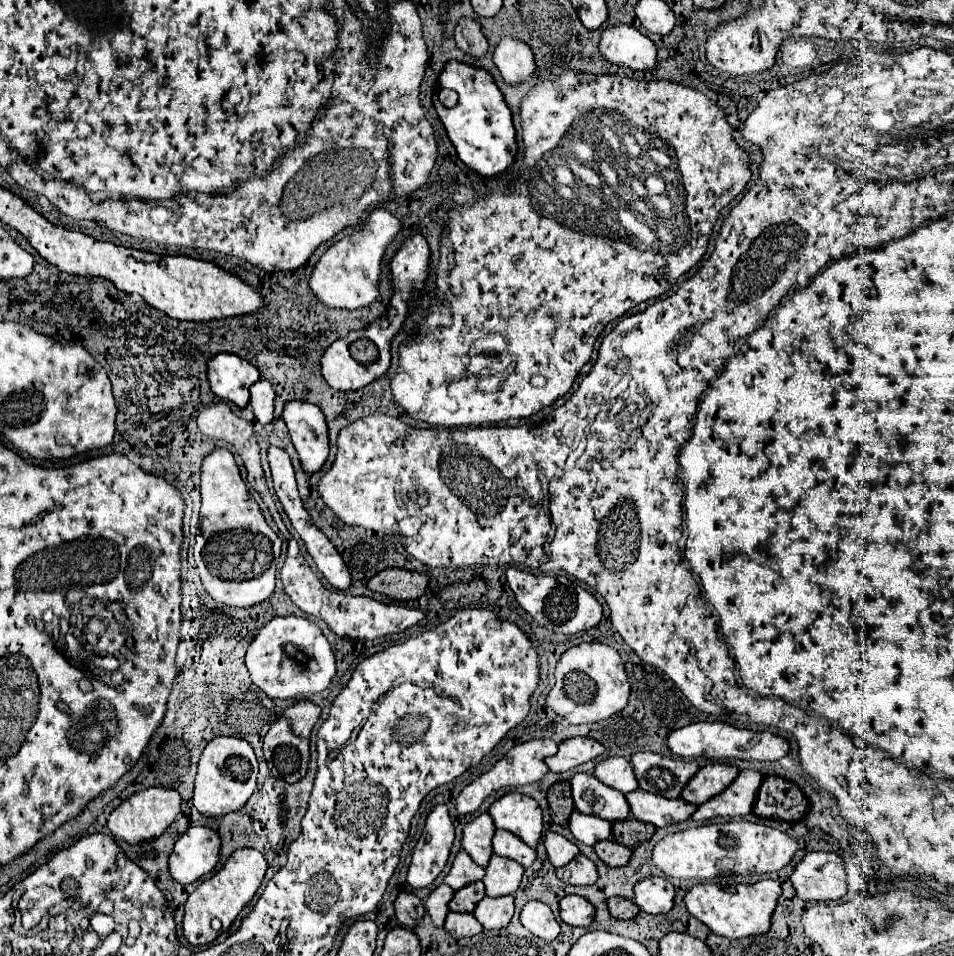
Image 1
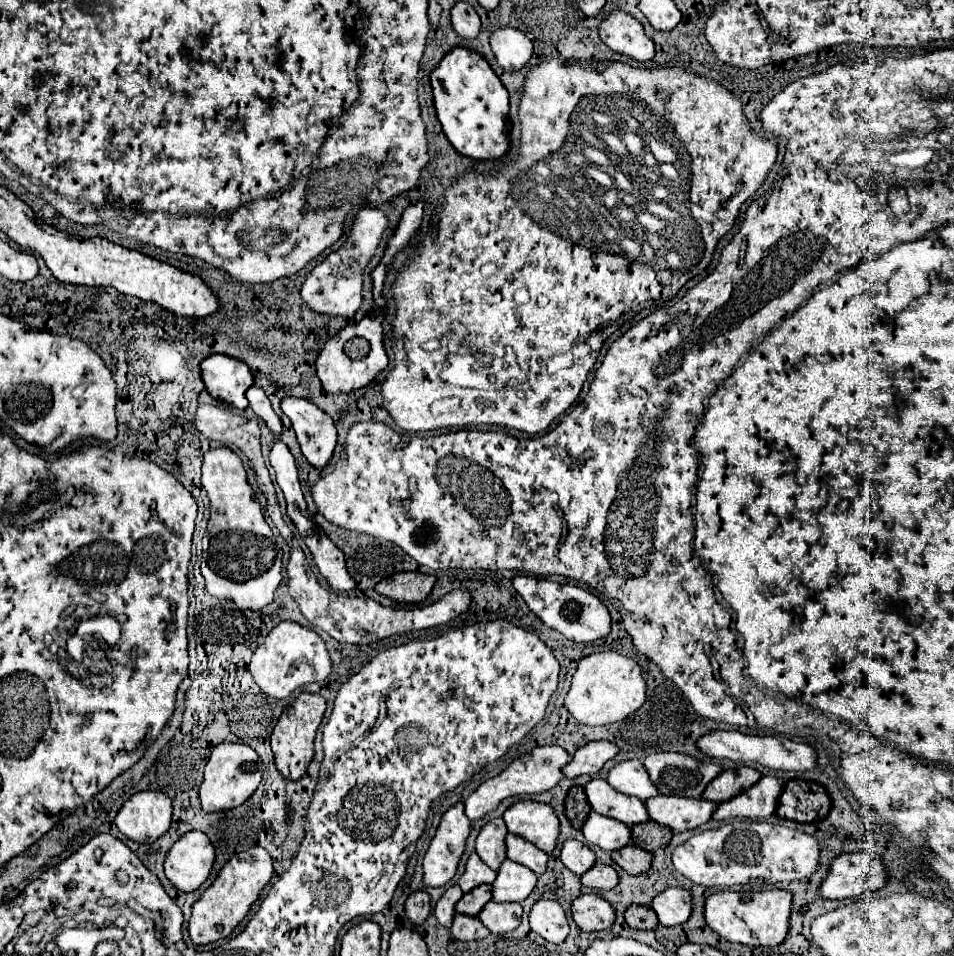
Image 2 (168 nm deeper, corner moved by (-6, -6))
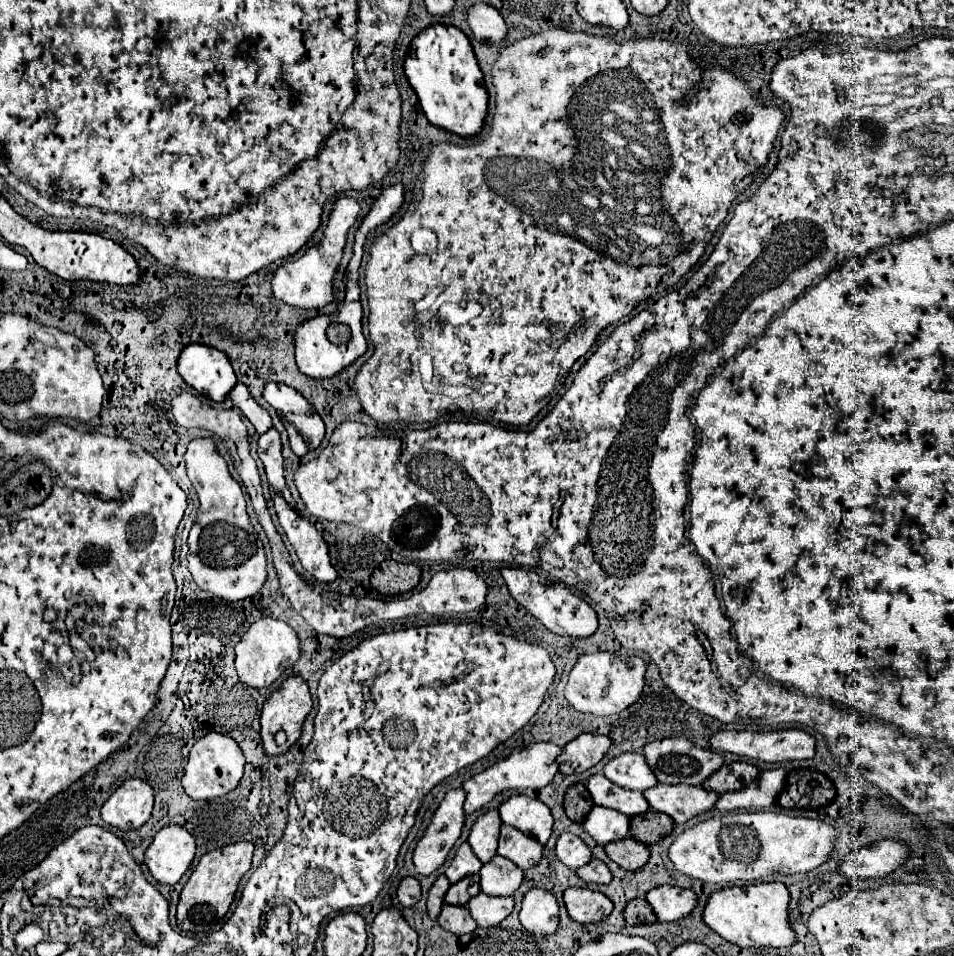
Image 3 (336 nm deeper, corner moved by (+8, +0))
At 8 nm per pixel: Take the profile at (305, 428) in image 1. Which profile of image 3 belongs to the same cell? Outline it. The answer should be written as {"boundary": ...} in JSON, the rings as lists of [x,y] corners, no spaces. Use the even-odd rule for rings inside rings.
{"boundary":[[[270,382],[264,388],[264,398],[280,414],[296,456],[304,456],[320,446],[324,440],[324,422],[302,394],[286,384]]]}

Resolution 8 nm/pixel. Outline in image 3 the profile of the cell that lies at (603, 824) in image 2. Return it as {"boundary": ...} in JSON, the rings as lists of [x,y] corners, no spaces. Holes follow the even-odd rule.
{"boundary":[[[594,806],[586,820],[582,822],[582,828],[598,842],[598,844],[608,844],[620,838],[628,836],[628,824],[630,818],[622,816],[616,810],[608,810],[602,806]]]}

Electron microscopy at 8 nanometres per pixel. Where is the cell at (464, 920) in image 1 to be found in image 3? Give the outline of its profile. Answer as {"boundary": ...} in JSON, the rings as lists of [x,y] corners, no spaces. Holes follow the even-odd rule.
{"boundary":[[[444,904],[438,916],[438,924],[452,934],[470,934],[478,926],[470,916],[468,906],[450,906],[450,904]]]}

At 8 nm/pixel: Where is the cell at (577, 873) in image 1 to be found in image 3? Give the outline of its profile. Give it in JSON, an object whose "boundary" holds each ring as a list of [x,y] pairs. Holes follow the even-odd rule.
{"boundary":[[[592,858],[586,866],[578,868],[576,874],[588,884],[608,884],[612,880],[612,874],[610,874],[608,866],[604,862],[596,860],[596,858]]]}

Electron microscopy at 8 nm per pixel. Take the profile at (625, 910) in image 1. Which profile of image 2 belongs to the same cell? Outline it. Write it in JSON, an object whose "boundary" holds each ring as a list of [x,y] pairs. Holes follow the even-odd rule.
{"boundary":[[[630,906],[626,910],[628,926],[636,930],[654,930],[658,926],[658,916],[650,906]]]}

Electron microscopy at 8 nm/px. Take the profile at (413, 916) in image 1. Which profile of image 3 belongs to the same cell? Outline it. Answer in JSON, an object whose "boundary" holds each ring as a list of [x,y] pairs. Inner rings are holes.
{"boundary":[[[408,876],[408,878],[404,878],[404,880],[400,882],[396,894],[398,894],[400,904],[410,908],[410,906],[414,906],[414,904],[420,900],[420,882],[418,882],[416,878]]]}

